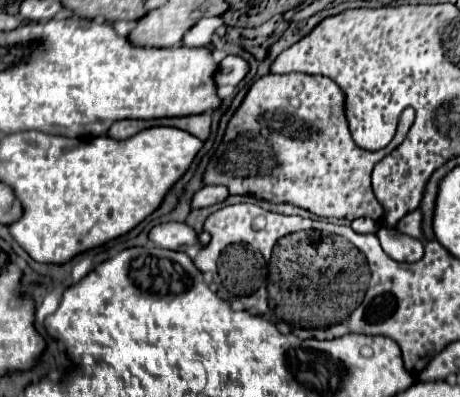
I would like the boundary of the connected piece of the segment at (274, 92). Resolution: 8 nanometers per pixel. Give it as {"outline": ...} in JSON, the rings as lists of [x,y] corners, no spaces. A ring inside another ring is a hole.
{"outline":[[[307,73],[267,75],[255,81],[243,105],[229,121],[225,139],[215,153],[215,159],[221,163],[209,163],[205,183],[225,185],[233,195],[253,195],[271,203],[291,203],[317,217],[347,221],[369,217],[375,223],[383,223],[385,209],[371,189],[371,171],[377,161],[403,143],[413,119],[415,111],[407,107],[401,113],[393,141],[385,149],[367,151],[357,147],[351,139],[343,113],[341,87],[333,79]],[[267,103],[283,103],[279,109],[273,109],[273,115],[269,113],[271,123],[273,119],[281,119],[281,125],[269,127],[269,133]]]}

